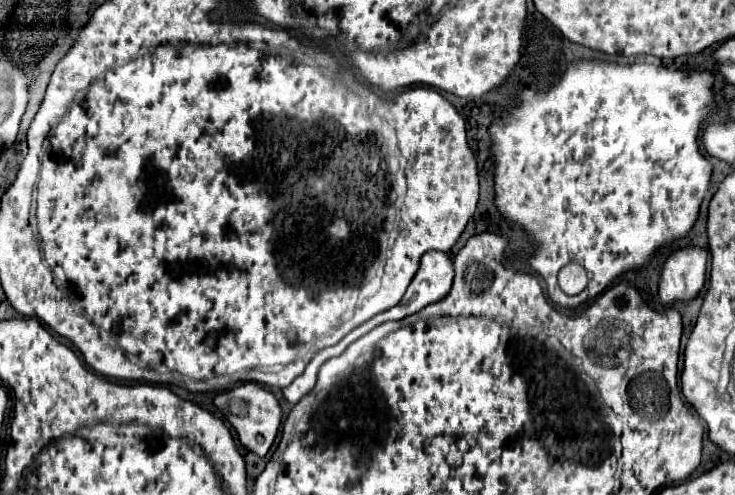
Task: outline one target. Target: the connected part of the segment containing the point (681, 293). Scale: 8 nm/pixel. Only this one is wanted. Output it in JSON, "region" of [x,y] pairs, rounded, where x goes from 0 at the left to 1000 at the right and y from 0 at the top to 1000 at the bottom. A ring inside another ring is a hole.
{"region":[[[950,495],[928,499],[914,507],[898,547],[895,600],[903,616],[914,616],[920,608],[939,608],[955,584],[961,564],[961,527],[963,507]]]}

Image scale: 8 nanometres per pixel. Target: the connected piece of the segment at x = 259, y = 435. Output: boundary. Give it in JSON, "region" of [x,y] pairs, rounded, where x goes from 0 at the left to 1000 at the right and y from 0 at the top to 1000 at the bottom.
{"region":[[[329,774],[307,794],[299,794],[291,802],[291,822],[305,838],[305,846],[321,867],[327,895],[348,915],[351,923],[362,923],[362,915],[367,911],[378,867],[381,867],[381,846],[384,846],[384,826],[376,810],[376,802],[362,790],[359,782],[348,778],[348,774]]]}

